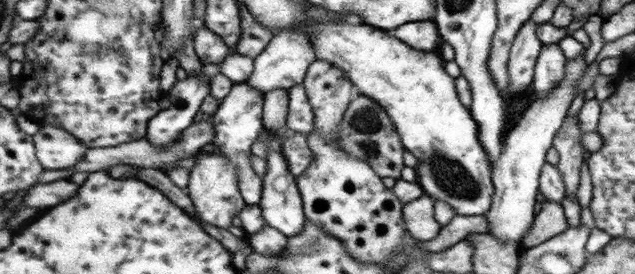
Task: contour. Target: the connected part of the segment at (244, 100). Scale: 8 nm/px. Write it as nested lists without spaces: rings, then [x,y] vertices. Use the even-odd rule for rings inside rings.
[[[246,82],[234,83],[231,91],[219,102],[218,110],[213,115],[215,119],[215,145],[220,155],[230,158],[238,166],[238,179],[241,187],[241,195],[246,198],[247,205],[259,205],[262,201],[262,192],[265,182],[262,176],[251,166],[251,145],[257,140],[259,134],[265,130],[263,121],[265,109],[265,97],[259,93],[259,89],[247,85]]]

